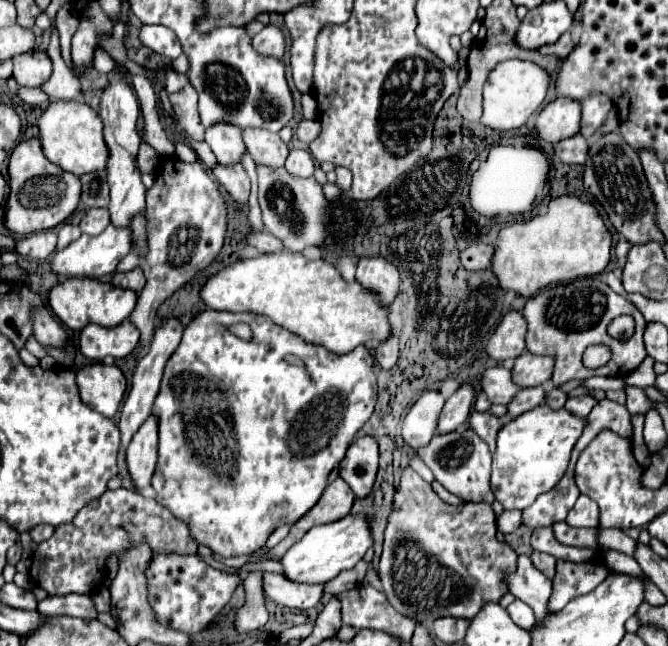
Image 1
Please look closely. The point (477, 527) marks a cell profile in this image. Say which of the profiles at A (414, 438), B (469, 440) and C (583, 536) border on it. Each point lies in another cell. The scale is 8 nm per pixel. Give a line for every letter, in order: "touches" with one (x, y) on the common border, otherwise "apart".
A: apart
B: touches (478, 503)
C: apart

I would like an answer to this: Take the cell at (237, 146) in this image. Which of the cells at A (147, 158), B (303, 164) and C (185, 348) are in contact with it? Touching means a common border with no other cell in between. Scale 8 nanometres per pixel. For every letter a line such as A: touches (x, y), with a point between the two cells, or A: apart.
A: apart
B: apart
C: apart

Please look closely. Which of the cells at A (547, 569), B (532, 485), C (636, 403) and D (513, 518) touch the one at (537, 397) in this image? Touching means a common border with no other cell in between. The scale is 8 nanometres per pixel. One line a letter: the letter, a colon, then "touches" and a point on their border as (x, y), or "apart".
A: apart
B: touches (529, 410)
C: apart
D: apart

